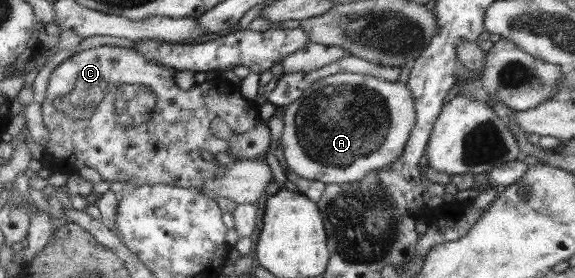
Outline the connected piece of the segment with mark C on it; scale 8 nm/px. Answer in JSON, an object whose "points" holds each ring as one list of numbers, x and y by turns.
{"points":[[100,45,98,47,93,47,80,51,79,54,72,54,70,58,67,58,61,62,56,68,52,70,49,77,49,84,47,84,47,89,45,92,45,100,41,104,41,115,43,118,43,125,49,133,48,141,46,146,43,147,42,159,49,161,51,167,53,167,53,172,63,172,65,175,70,176,70,174,75,174,78,168,82,166,88,166,89,168,94,168,102,180,107,183,110,182,123,182,127,183,127,189,133,190,138,188,139,185,154,185,154,184,173,184,173,186,185,187,188,189,199,188,203,182,209,182,209,180,215,180,215,178,221,178,225,174,225,167,217,165,216,163,203,160,201,155,201,150,208,150,212,155,228,150,228,145,225,141,215,138,209,130,209,124,213,118,219,118,231,129,232,133,244,134,245,132,252,130,258,123,263,123,260,119,258,112,258,106,249,100,245,100,240,96,239,86,231,84,224,78,219,76,210,76,199,78,197,85,187,91,181,91,174,84,174,75,176,72,166,68,165,66,158,66,150,62,149,59,144,58,139,51,135,51,132,48]]}

